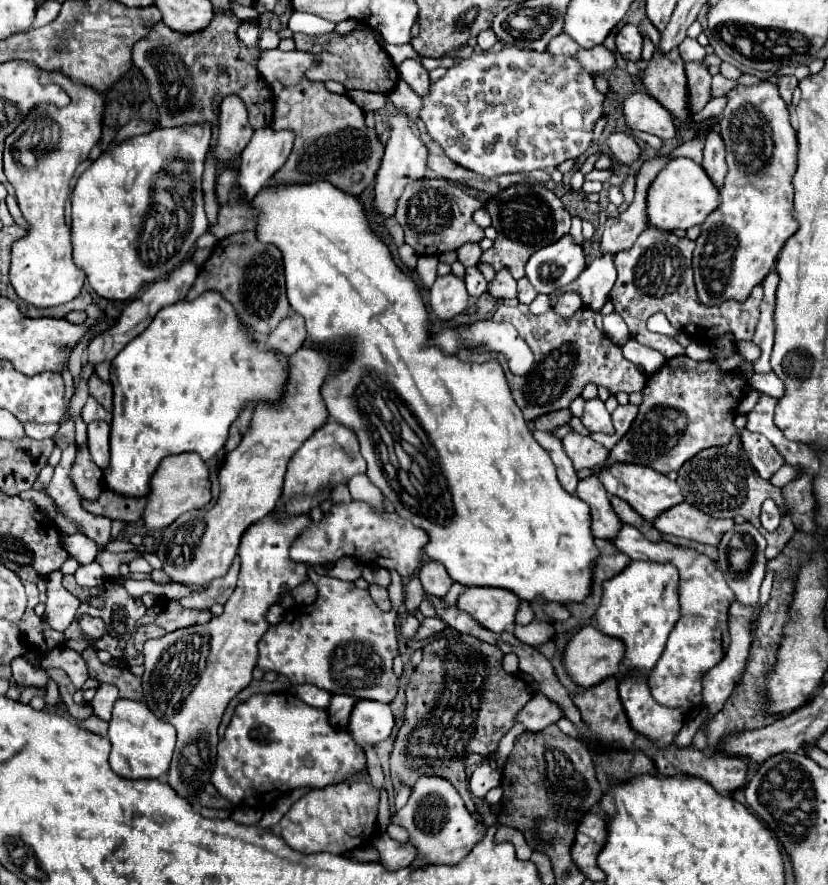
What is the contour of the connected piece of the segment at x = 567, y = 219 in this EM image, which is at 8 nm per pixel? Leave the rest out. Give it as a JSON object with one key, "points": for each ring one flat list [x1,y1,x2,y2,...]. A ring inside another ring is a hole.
{"points":[[513,185,499,195,495,195,487,205,493,217,493,227,497,229,497,239,489,251,481,255,481,263,491,265,495,271,507,269,515,281,525,277,525,263,529,257,553,241,559,241,571,227,571,215,563,207,561,199,549,191,545,185]]}

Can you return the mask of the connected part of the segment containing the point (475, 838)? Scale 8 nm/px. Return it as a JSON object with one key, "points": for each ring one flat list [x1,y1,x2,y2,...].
{"points":[[419,777,407,805,399,809,391,821,409,831,409,843,417,847,419,857,429,863,445,865,459,863,487,833,487,829,467,811,457,789,443,777]]}

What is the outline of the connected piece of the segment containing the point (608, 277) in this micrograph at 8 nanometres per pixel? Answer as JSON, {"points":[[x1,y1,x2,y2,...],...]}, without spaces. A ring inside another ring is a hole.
{"points":[[604,254,597,257,591,265,587,265,587,269,569,289,581,293,585,307,599,311,607,303,607,293,611,291,616,279,614,255]]}

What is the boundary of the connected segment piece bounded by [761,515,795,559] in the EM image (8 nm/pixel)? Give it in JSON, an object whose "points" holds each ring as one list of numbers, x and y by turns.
{"points":[[785,515,785,523,781,523,777,531,769,533,769,531,761,529,761,535,763,535,765,541,767,541,765,557,767,557,767,559,773,559,773,557,787,545,787,541,791,539,793,533,795,533,795,525,791,523,791,517,787,517,787,515]]}

